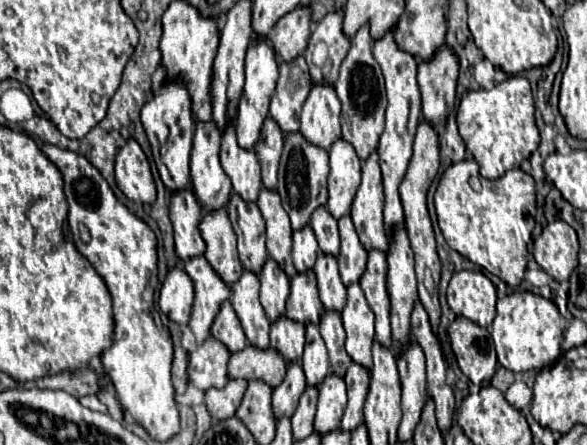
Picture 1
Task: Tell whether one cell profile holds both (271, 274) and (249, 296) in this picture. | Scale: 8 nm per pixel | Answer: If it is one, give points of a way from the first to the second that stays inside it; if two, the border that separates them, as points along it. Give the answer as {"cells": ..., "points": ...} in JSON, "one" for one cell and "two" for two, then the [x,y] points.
{"cells":"two","points":[[258,275],[260,280],[260,301],[263,305],[263,308],[265,309],[265,314],[267,314],[267,318],[269,318],[269,320],[272,323]]}

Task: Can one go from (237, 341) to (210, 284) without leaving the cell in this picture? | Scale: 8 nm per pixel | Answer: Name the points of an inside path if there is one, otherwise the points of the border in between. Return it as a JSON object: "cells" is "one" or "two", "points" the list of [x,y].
{"cells":"two","points":[[210,335],[210,331],[215,316],[217,316],[217,314],[219,313],[219,310],[221,309],[223,302],[226,302],[228,299],[230,299]]}

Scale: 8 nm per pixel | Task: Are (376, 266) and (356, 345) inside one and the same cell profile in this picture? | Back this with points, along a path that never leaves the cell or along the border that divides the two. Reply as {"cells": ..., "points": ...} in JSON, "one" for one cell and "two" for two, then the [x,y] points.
{"cells":"two","points":[[359,283],[361,285],[361,288],[363,289],[365,298],[367,299],[367,304],[369,304],[374,314],[374,341]]}

